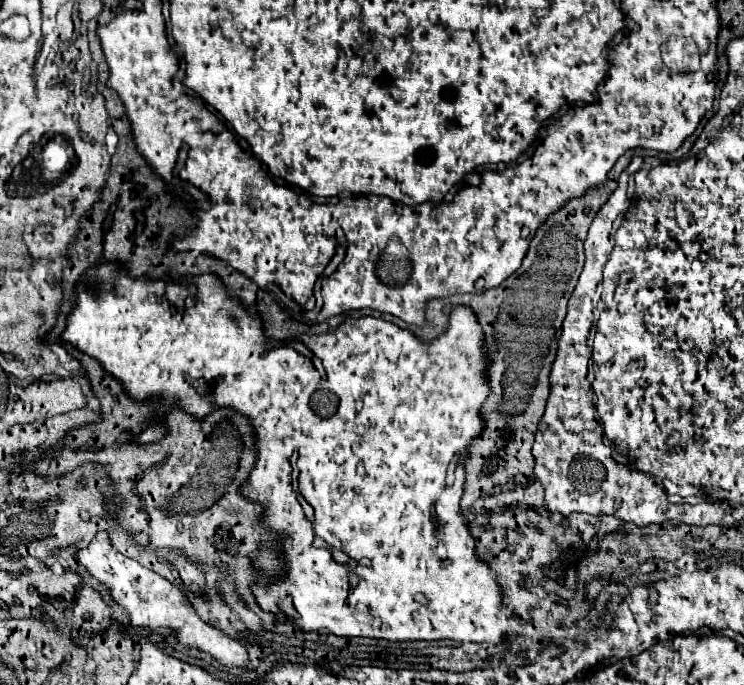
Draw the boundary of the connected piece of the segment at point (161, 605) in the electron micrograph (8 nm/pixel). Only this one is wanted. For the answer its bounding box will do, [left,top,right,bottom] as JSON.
[78,531,248,667]

